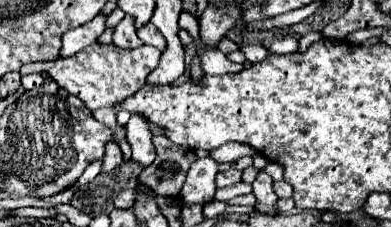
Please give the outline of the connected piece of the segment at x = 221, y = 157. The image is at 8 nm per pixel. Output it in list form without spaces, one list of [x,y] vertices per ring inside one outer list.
[[[227,143],[215,151],[211,151],[209,155],[219,161],[219,163],[225,163],[225,161],[237,161],[239,157],[245,157],[245,155],[255,155],[257,151],[251,147],[251,145],[245,145],[245,143]]]

